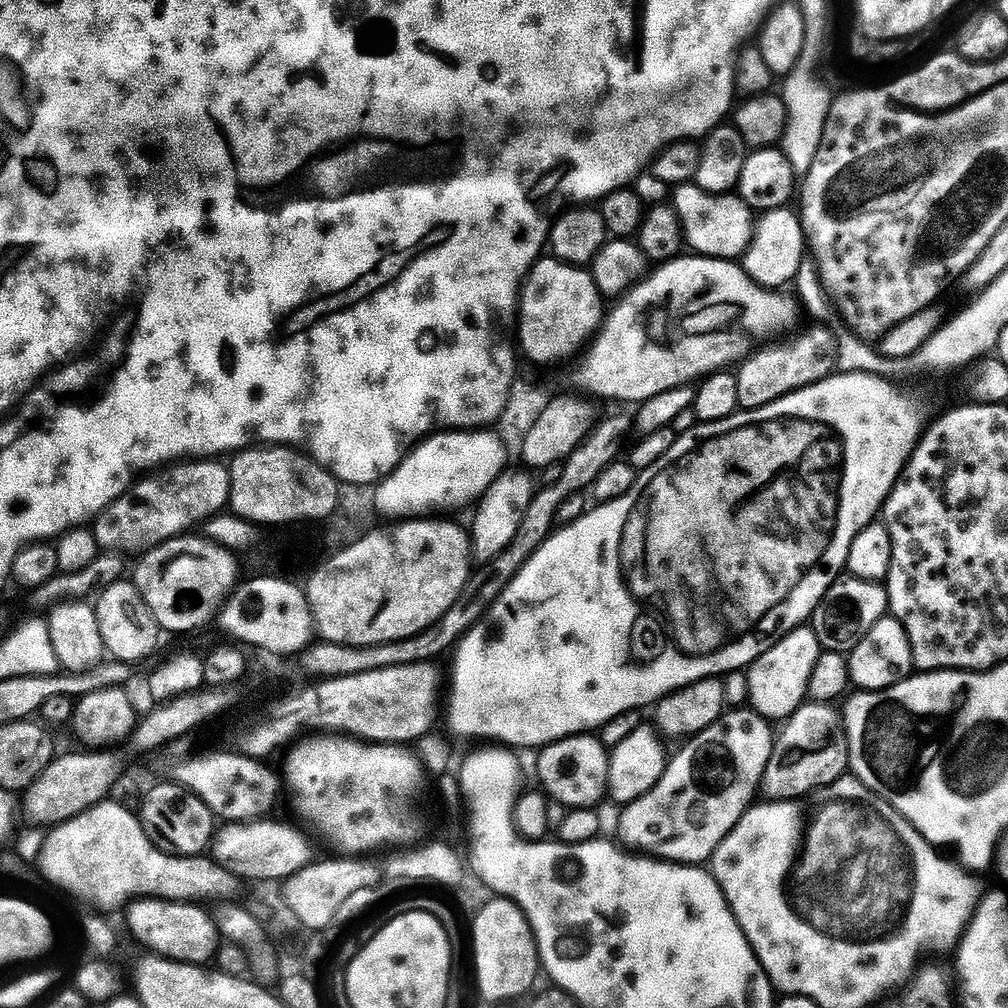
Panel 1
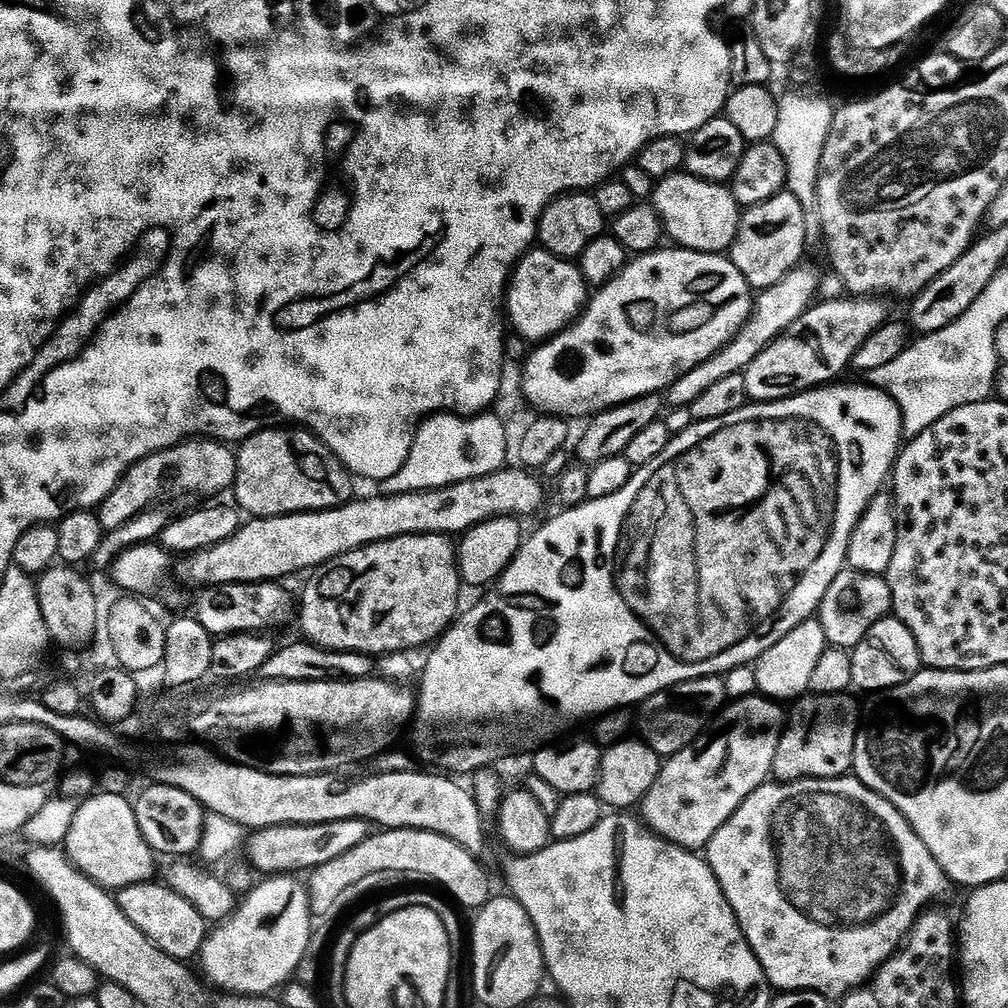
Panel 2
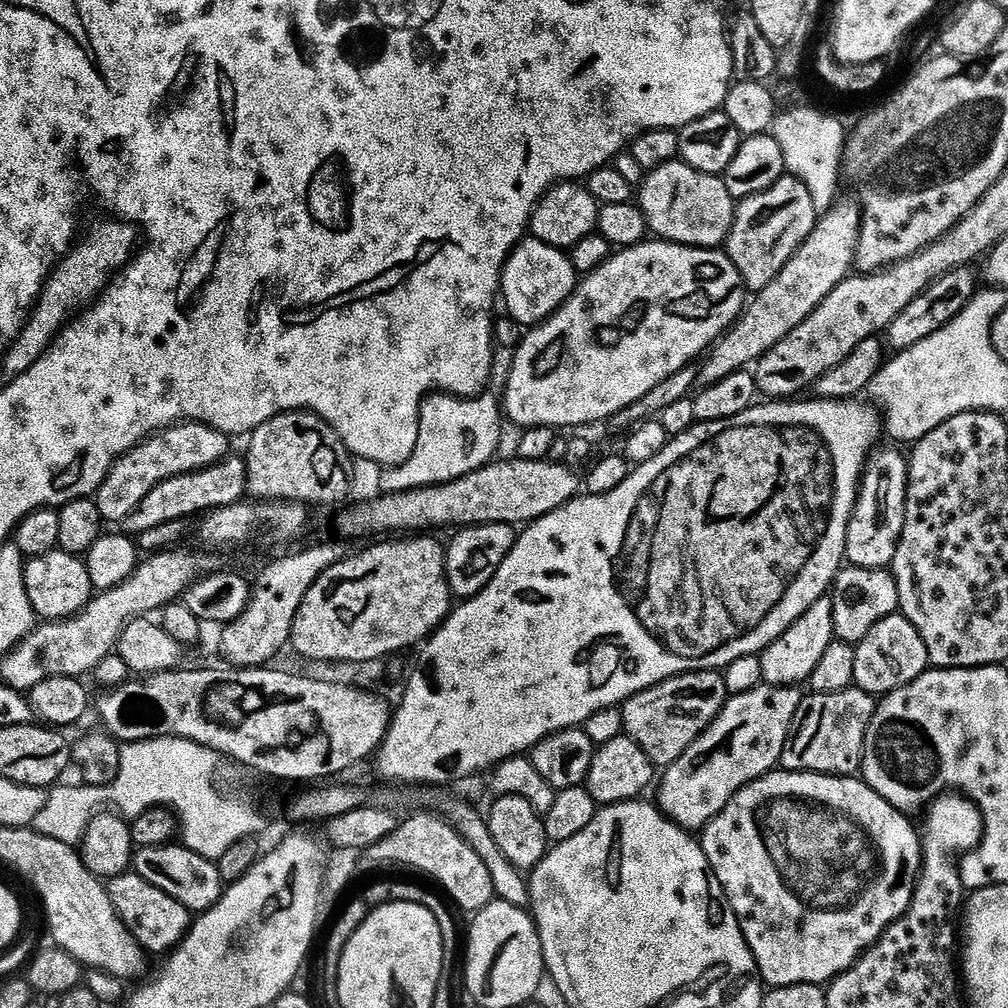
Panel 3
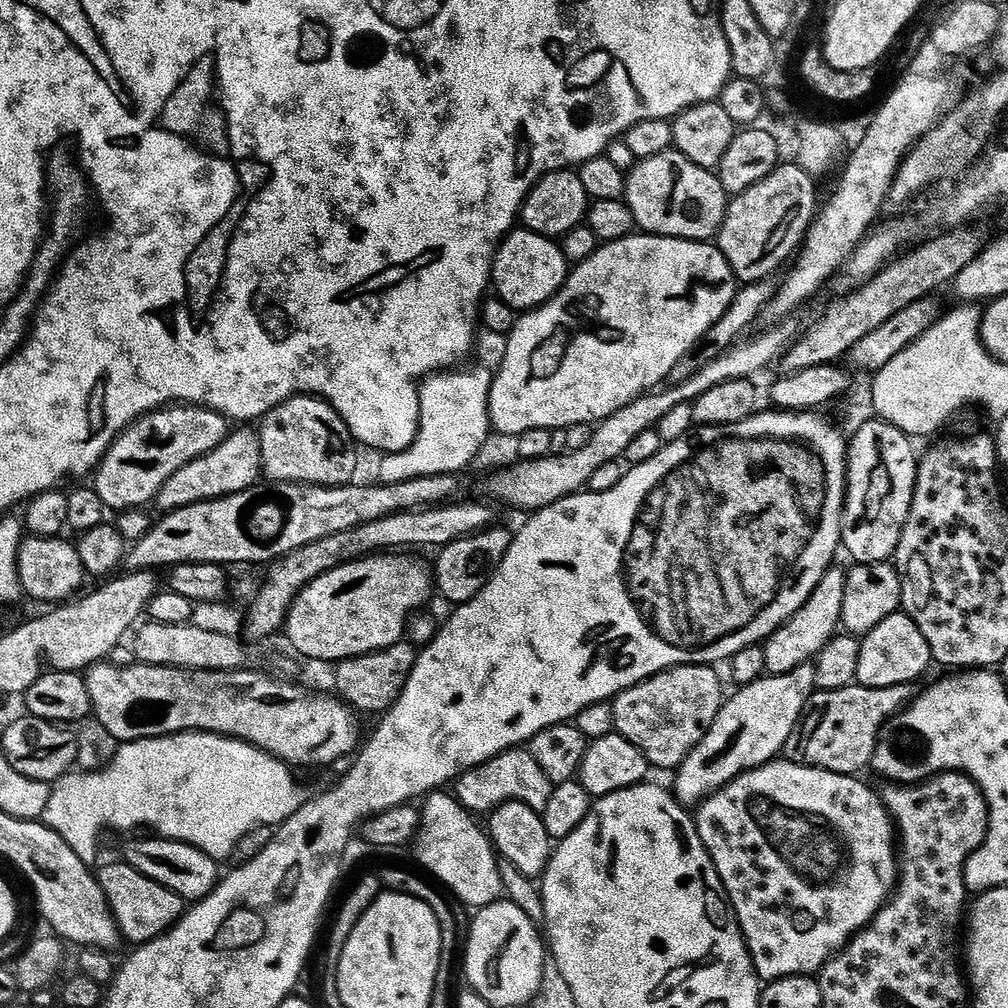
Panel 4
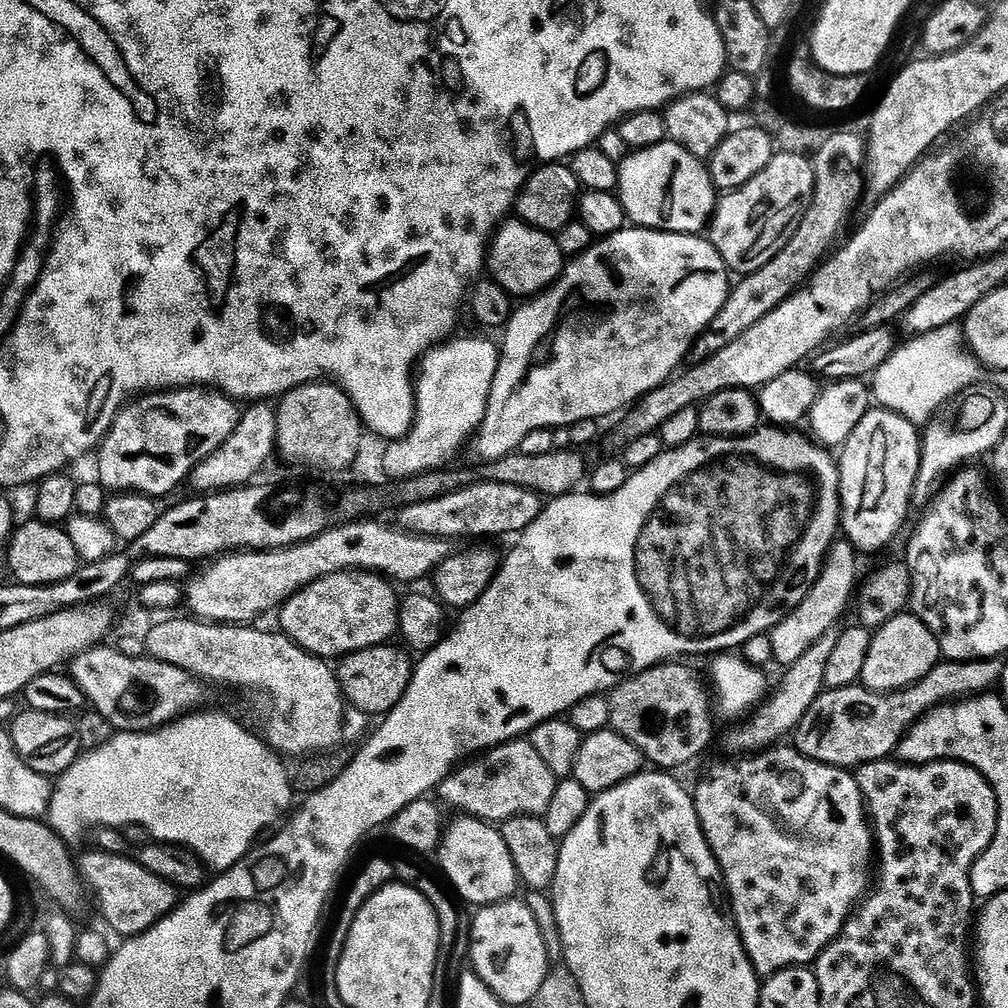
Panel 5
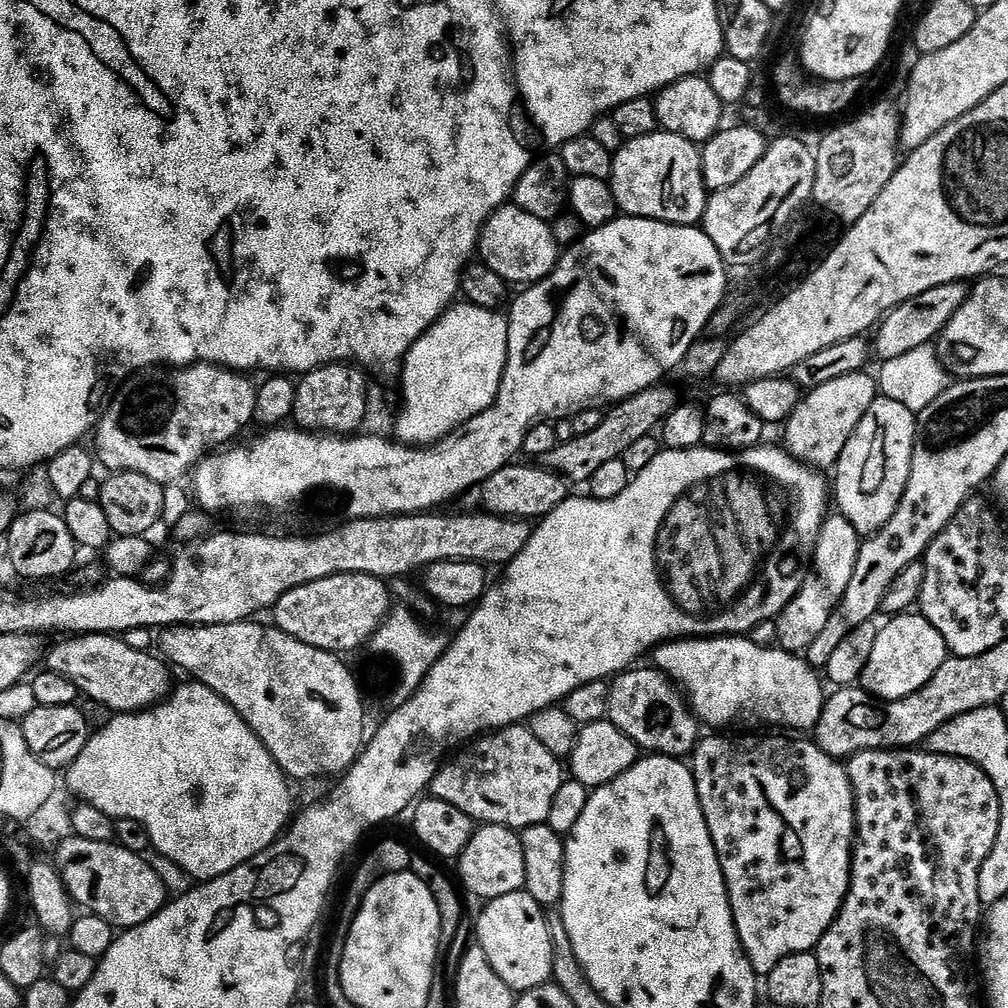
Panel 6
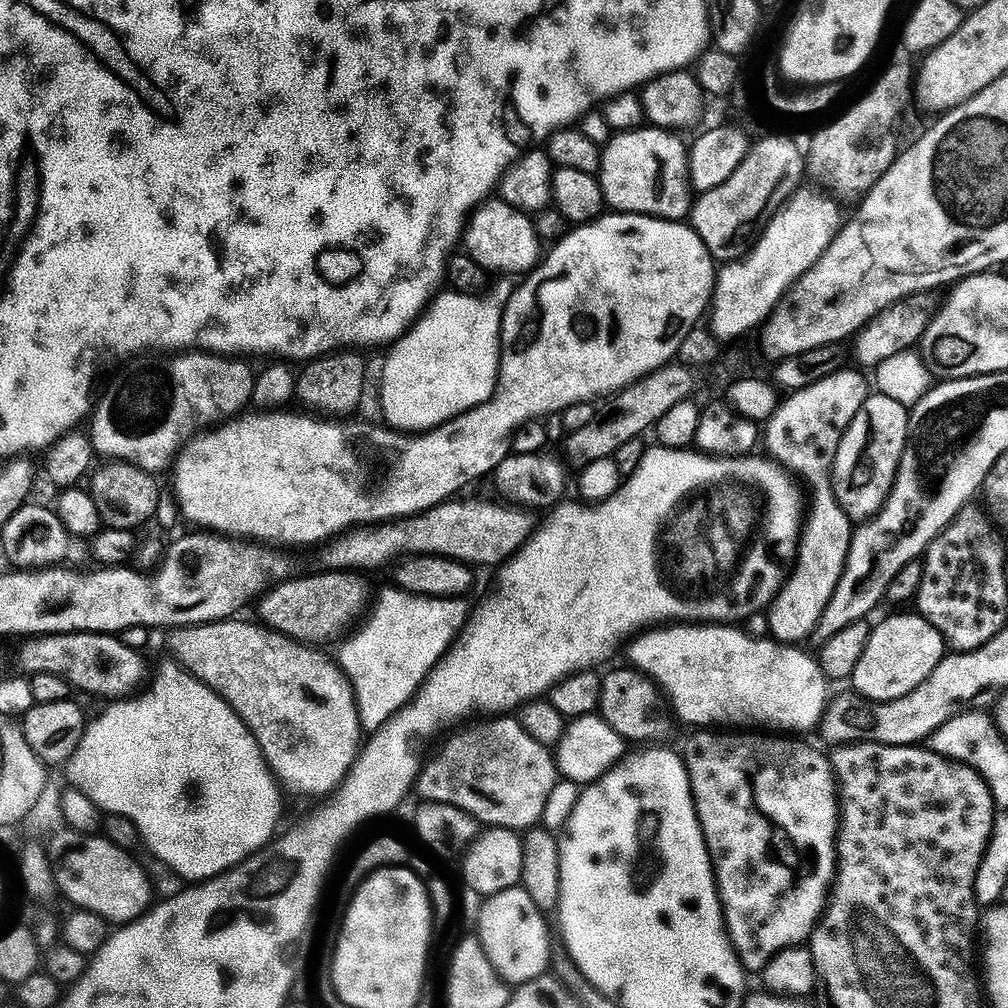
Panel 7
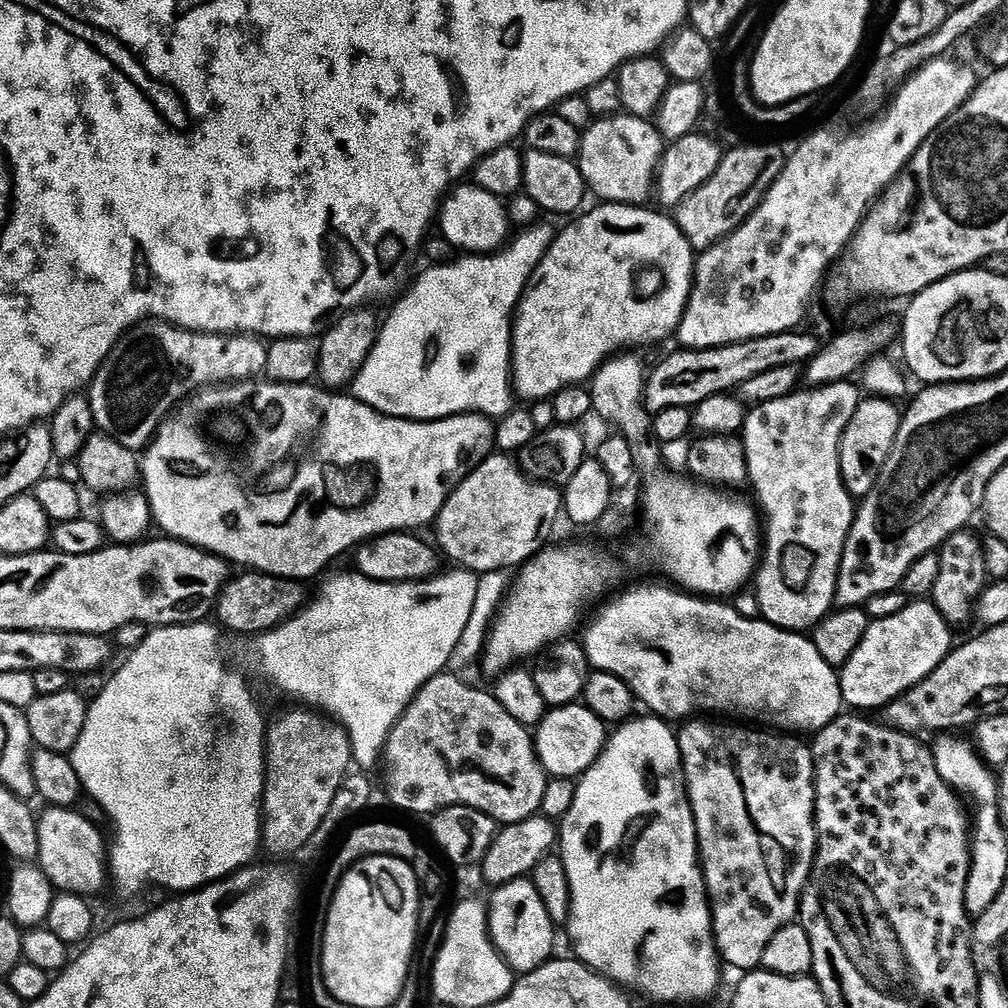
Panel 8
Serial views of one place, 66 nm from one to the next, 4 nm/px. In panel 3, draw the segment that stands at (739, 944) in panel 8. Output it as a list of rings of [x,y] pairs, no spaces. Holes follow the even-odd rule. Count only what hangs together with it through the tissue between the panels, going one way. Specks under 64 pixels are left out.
[[[773,770],[746,785],[727,807],[718,813],[702,830],[704,853],[718,878],[722,890],[728,896],[730,906],[740,923],[742,934],[756,959],[759,979],[769,989],[798,986],[799,984],[819,984],[827,986],[836,977],[850,970],[856,961],[882,938],[884,931],[895,920],[901,920],[908,912],[910,902],[916,893],[916,881],[924,866],[922,836],[911,824],[909,817],[899,812],[886,798],[882,798],[863,779],[850,776],[823,776],[817,772],[786,772]]]

